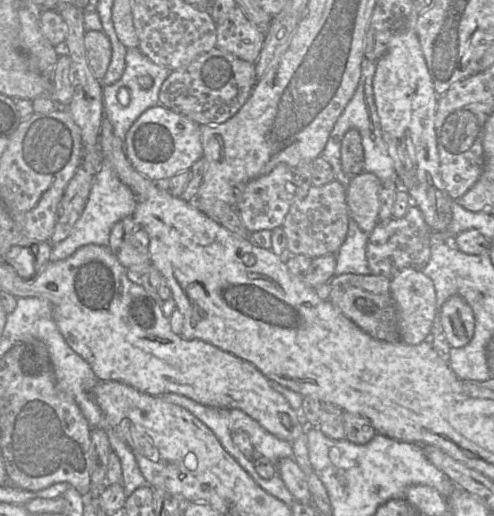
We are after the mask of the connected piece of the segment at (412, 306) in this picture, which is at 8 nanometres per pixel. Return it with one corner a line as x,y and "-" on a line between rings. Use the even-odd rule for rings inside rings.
406,268
390,280
391,295
398,317
401,341
417,345
430,335
436,315
436,292
433,281
422,270

